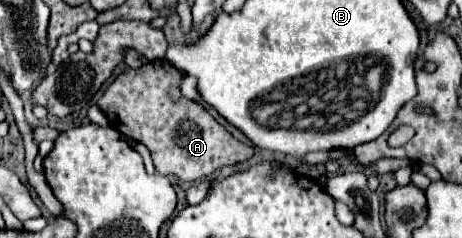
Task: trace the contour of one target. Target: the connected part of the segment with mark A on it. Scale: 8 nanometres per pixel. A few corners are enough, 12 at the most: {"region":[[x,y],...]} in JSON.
{"region":[[167,60],[125,68],[97,106],[191,182],[249,160]]}

